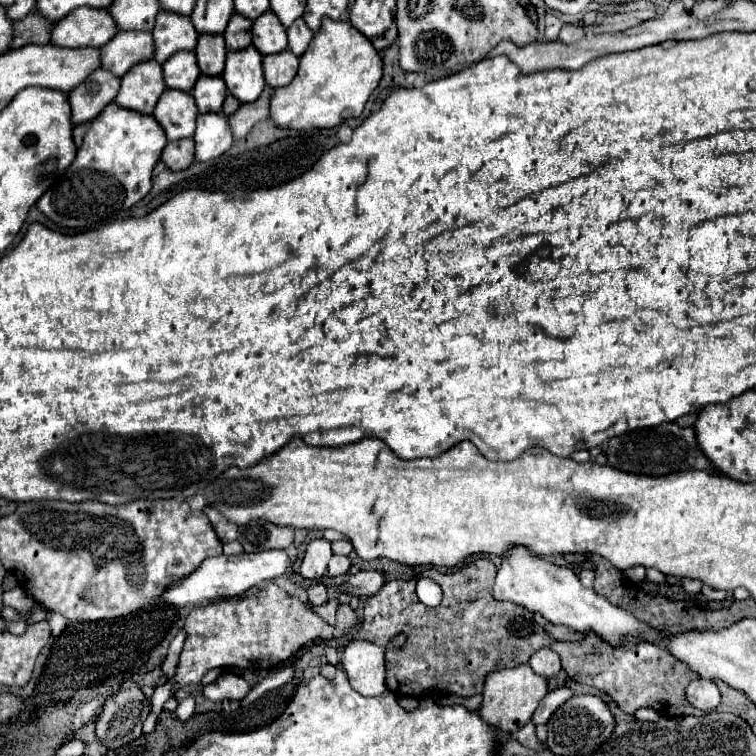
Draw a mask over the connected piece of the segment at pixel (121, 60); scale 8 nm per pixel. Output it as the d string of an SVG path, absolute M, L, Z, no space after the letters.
M121 31L103 45L103 69L123 77L133 65L153 59L155 39L147 31Z

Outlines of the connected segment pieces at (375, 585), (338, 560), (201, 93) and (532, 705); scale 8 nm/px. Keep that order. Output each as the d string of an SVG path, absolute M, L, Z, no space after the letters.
M359 571L349 581L345 581L339 587L339 591L351 593L351 595L357 595L357 597L371 597L383 587L383 583L385 583L383 573L379 573L379 571Z
M333 555L329 561L329 575L337 577L337 575L345 575L351 567L351 559L343 557L343 555Z
M201 75L193 87L193 97L201 113L221 111L223 101L227 97L227 85L221 77L207 77Z
M519 665L515 669L501 669L493 671L485 677L483 687L483 703L477 709L477 715L495 729L503 733L515 733L523 725L531 721L531 713L537 709L539 701L547 693L547 681L539 677L529 665Z

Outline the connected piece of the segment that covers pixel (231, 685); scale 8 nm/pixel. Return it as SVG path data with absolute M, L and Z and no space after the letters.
M223 673L203 689L205 697L211 701L223 701L223 699L241 701L243 697L247 697L249 691L251 691L251 683L245 681L239 673Z

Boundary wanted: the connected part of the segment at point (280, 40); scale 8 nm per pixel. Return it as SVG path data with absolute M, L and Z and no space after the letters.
M265 11L253 23L253 45L259 49L261 55L281 53L287 49L287 31L275 13Z

